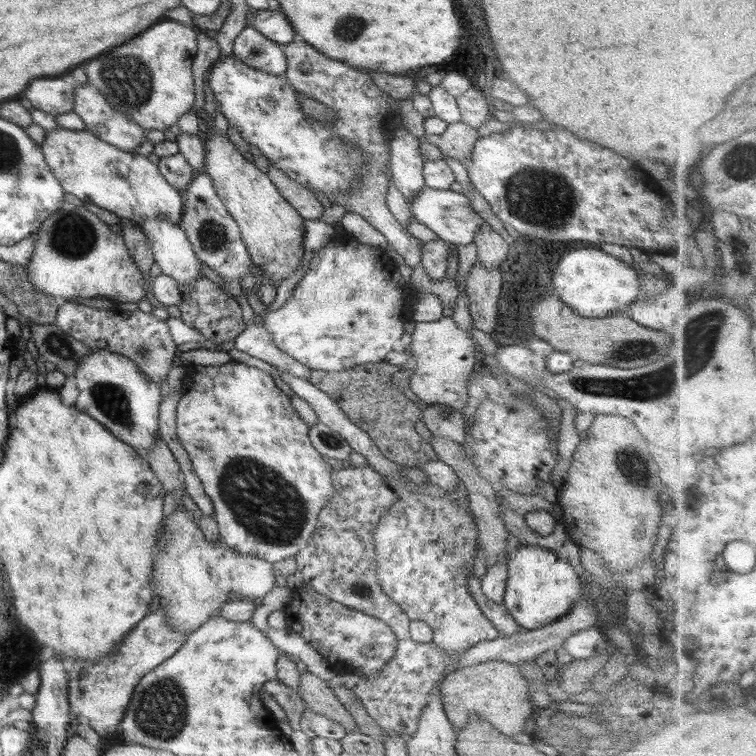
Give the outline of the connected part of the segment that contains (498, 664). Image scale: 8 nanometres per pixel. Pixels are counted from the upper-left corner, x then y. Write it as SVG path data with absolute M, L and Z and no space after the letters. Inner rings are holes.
M497 660L458 667L444 676L439 684L444 712L457 729L468 722L468 717L478 715L509 737L523 732L526 721L533 718L536 708L530 701L531 692L531 683L520 673L518 665Z

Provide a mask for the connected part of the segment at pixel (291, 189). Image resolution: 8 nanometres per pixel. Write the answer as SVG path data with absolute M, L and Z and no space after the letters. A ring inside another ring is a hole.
M274 165L269 166L267 175L277 186L278 192L298 211L303 219L318 220L322 218L325 208L309 188L298 184Z

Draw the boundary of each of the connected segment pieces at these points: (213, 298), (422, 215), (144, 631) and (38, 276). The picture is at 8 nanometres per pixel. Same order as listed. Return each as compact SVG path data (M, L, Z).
M204 276L198 277L191 282L189 289L181 290L181 295L183 299L177 306L182 322L195 328L211 341L220 344L232 340L232 338L235 339L241 332L244 332L247 324L242 319L240 304L232 296L220 292L218 283L214 283Z
M426 185L409 200L409 210L413 218L430 228L440 240L455 245L472 243L479 226L484 222L483 218L471 207L467 195L450 189L434 190Z
M160 605L157 611L149 613L131 628L125 639L116 645L114 652L97 661L74 658L66 663L71 716L77 716L80 724L90 726L100 738L112 736L118 730L140 678L168 660L188 636L167 624L164 607Z
M63 202L54 214L44 220L36 232L37 243L34 247L34 256L30 259L31 263L26 266L30 282L36 290L43 292L44 295L53 296L60 302L95 296L122 303L137 303L139 300L146 299L142 273L132 261L132 254L126 249L122 235L119 232L113 232L110 227L98 216L85 209L84 205L76 207Z

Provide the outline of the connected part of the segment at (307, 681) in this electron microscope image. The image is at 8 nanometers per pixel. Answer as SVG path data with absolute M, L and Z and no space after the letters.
M310 671L300 673L299 678L298 692L308 709L335 720L347 733L361 732L354 717L339 701L327 681L318 678Z

